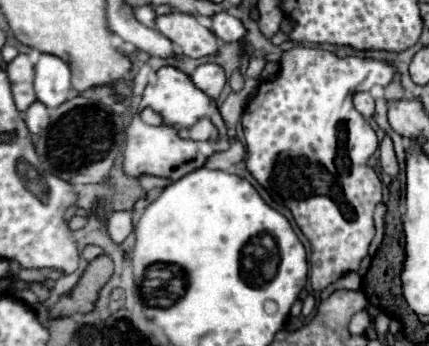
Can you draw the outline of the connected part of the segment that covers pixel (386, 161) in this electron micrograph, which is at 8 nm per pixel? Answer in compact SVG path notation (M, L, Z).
M386 136L386 138L380 142L380 164L382 164L382 170L384 170L386 174L390 174L392 178L398 176L400 166L398 166L398 160L396 160L396 154L394 154L390 136Z

